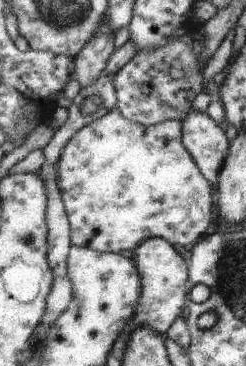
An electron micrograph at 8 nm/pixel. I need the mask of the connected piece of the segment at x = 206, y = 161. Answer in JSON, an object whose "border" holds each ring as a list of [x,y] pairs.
{"border":[[[191,109],[183,118],[181,129],[182,144],[194,159],[194,164],[210,184],[216,184],[230,148],[224,128],[206,112]]]}

